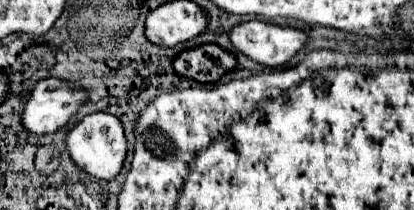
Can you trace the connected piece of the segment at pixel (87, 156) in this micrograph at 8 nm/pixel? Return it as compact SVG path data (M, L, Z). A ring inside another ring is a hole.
M89 114L85 116L81 122L77 122L65 138L67 144L67 152L71 156L71 160L85 170L87 174L93 174L97 178L103 180L111 180L113 176L119 174L125 154L127 154L127 142L125 142L125 134L123 134L123 126L119 122L119 118L111 116L111 114Z

